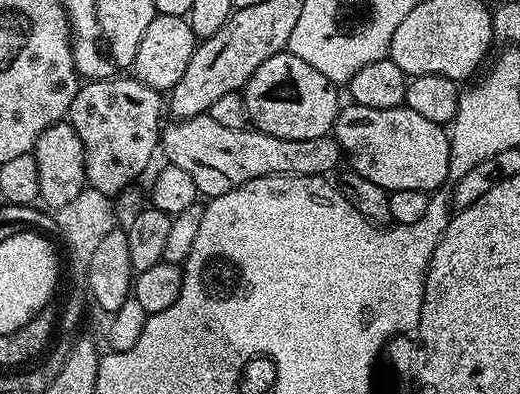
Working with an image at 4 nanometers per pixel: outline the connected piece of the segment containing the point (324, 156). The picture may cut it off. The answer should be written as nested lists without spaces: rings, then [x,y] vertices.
[[[207,113],[197,117],[185,117],[165,124],[160,135],[159,148],[165,153],[167,164],[182,167],[182,171],[190,174],[194,179],[197,194],[211,199],[218,195],[226,195],[226,191],[242,187],[242,183],[250,183],[254,179],[263,177],[324,177],[342,161],[340,144],[335,136],[319,137],[318,139],[278,139],[278,135],[262,133],[255,127],[235,129],[222,127],[222,123],[215,121]]]

